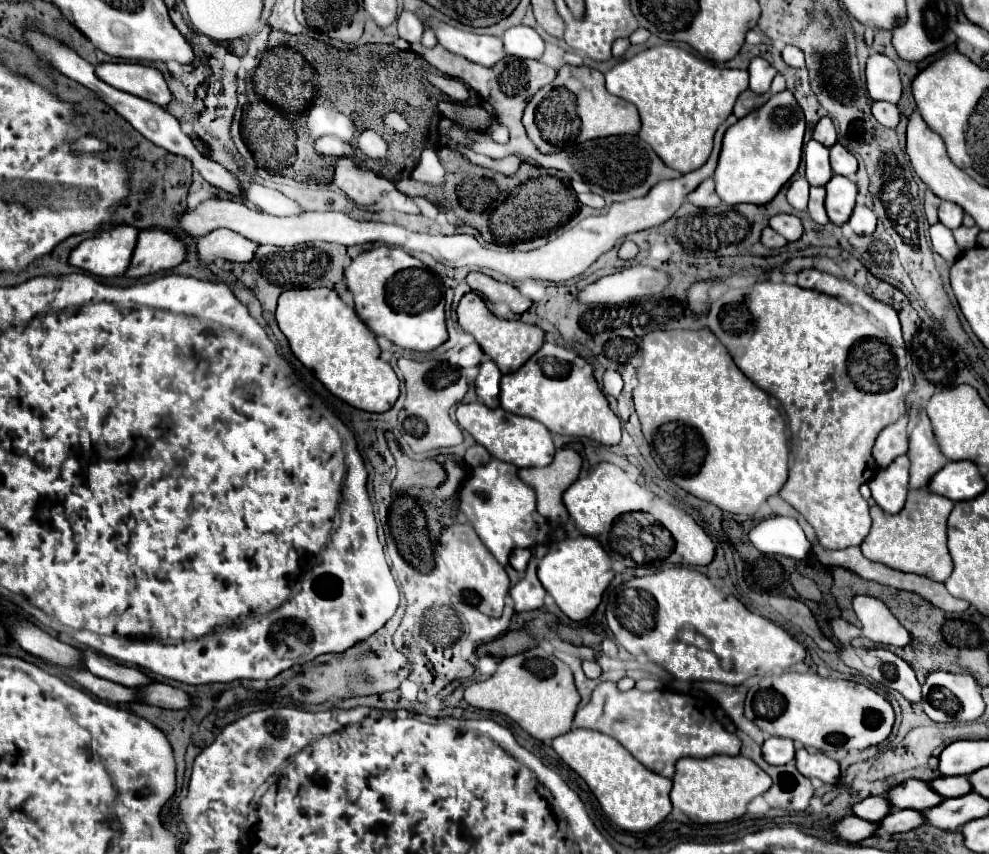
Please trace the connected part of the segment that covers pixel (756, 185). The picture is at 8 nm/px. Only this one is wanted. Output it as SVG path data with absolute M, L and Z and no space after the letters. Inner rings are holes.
M784 89L772 95L760 109L738 119L722 139L720 161L714 171L716 193L728 205L756 203L764 205L776 197L782 185L796 173L802 155L804 113L794 95Z

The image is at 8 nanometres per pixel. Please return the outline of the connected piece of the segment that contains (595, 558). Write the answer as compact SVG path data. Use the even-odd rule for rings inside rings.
M576 537L576 539L562 539L556 541L550 551L542 557L538 565L538 579L544 585L544 589L554 597L556 605L572 619L572 621L582 621L588 619L598 603L602 601L602 593L614 579L614 571L610 555L600 547L600 543L592 537Z

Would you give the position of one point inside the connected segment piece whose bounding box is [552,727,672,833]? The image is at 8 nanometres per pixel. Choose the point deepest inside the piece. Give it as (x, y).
(634, 798)

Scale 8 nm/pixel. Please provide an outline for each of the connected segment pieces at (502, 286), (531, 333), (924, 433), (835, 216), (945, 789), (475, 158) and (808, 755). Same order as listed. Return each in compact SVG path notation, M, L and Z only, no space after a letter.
M472 271L472 273L468 273L466 281L472 287L472 291L484 295L486 299L490 299L494 303L496 301L508 303L514 313L524 313L532 305L532 301L528 297L522 297L516 287L512 287L508 283L498 283L498 281L494 281L492 277L488 277L484 273Z
M466 293L460 299L456 313L458 313L460 327L474 335L474 339L480 343L482 351L500 367L502 373L512 373L512 371L520 369L544 343L544 331L538 325L498 319L496 315L490 313L490 309L482 301L482 297L476 295L476 293Z
M920 411L920 423L910 433L910 447L908 457L912 461L910 467L910 489L922 489L930 483L932 475L940 471L940 467L946 465L946 457L942 455L936 435L930 427L930 419L924 411Z
M834 175L826 185L826 213L830 223L842 225L850 219L856 199L856 185L842 175Z
M938 777L928 781L928 785L940 795L940 797L962 797L970 793L970 785L966 777Z
M448 143L448 147L452 147L452 149L456 149L456 151L460 151L462 155L466 155L472 163L476 163L476 165L480 165L480 167L488 167L488 169L494 169L494 171L500 171L500 173L504 173L504 175L514 175L516 173L516 169L518 169L518 157L504 157L504 159L490 159L490 157L484 157L484 155L478 155L478 153L474 153L472 149L470 151L466 151L466 149L458 149L456 145L452 145L452 143Z
M808 749L796 751L796 767L804 777L818 777L824 783L836 783L840 775L840 767L828 755Z

